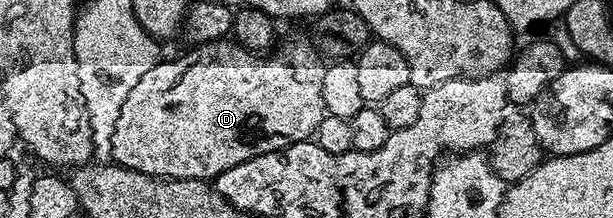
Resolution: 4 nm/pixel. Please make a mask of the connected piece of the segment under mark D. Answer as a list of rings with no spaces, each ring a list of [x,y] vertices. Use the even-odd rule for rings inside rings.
[[[217,40],[202,42],[191,47],[192,54],[184,54],[173,62],[161,60],[157,62],[134,89],[130,96],[122,100],[122,113],[118,116],[118,124],[114,124],[114,140],[112,141],[112,162],[137,170],[143,174],[150,174],[154,178],[202,178],[215,180],[226,168],[234,168],[234,164],[246,164],[246,160],[254,160],[254,156],[262,156],[266,152],[285,150],[299,142],[307,142],[315,135],[318,124],[322,124],[325,116],[324,101],[322,100],[322,76],[324,75],[325,59],[316,53],[311,41],[288,42],[277,52],[260,53],[248,50],[235,40]]]

